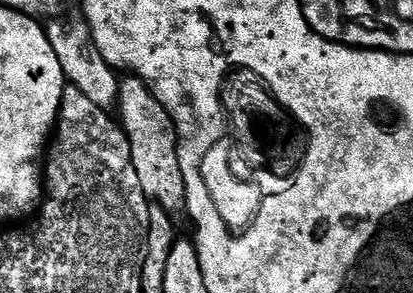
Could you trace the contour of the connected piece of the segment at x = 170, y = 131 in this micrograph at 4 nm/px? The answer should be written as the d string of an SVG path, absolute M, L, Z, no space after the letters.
M128 76L120 83L119 110L118 122L128 137L134 172L138 172L138 184L142 184L142 192L166 211L183 211L186 186L182 180L182 168L178 168L176 127L172 125L172 118L166 108L162 108L160 101L152 95L143 80Z

